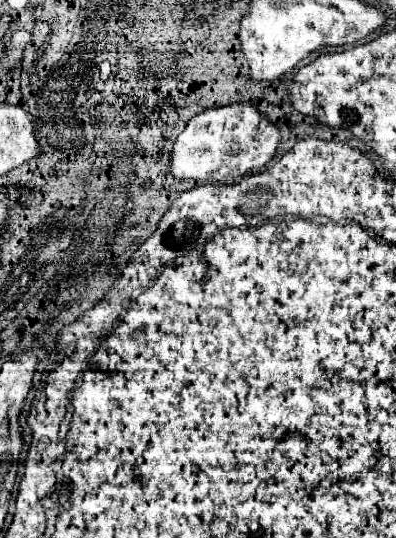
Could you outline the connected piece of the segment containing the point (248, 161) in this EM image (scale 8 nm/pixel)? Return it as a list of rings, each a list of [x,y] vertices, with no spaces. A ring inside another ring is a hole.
[[[229,104],[221,108],[211,108],[201,112],[199,116],[191,118],[187,128],[177,136],[175,146],[169,158],[169,174],[177,180],[195,180],[195,182],[237,182],[245,174],[259,170],[265,166],[277,152],[279,146],[279,132],[277,126],[265,120],[253,104]]]

